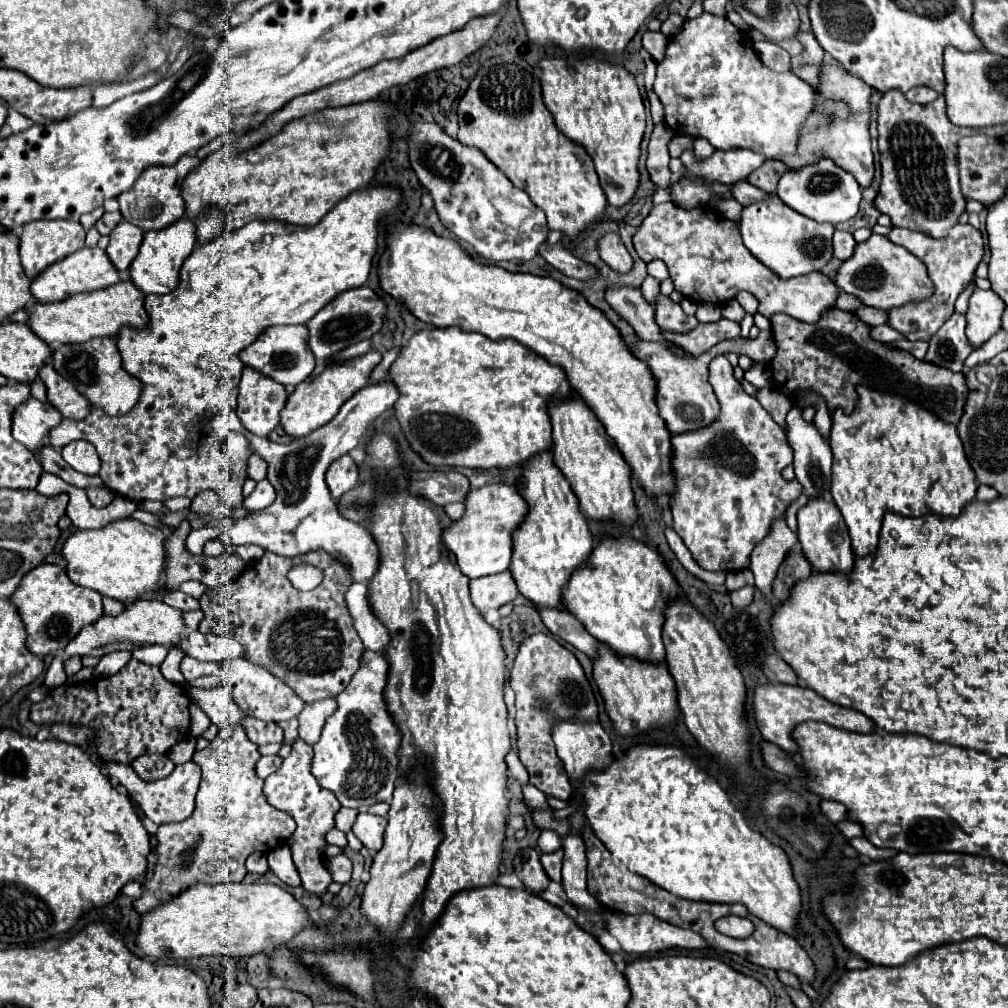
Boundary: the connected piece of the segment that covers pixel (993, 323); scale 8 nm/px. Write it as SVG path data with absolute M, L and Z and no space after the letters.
M976 288L972 292L966 312L968 320L966 336L974 348L980 348L988 338L992 338L1000 330L1002 312L1004 312L1004 302L992 290Z

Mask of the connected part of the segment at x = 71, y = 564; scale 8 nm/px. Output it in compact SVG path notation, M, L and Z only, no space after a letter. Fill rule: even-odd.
M116 520L100 530L72 530L62 544L68 578L84 588L116 600L138 600L142 594L154 594L162 586L166 562L164 534L160 528L138 520Z

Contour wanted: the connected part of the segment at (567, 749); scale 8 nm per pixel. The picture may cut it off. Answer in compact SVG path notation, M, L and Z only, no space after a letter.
M560 720L552 728L552 738L572 780L582 778L588 768L604 768L612 760L612 740L598 722Z

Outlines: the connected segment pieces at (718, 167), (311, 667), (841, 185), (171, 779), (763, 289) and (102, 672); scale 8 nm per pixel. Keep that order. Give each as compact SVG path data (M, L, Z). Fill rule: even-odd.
M746 148L716 150L704 162L694 162L692 172L708 182L714 180L722 184L734 184L738 180L746 180L756 168L764 164L764 160L764 156Z
M266 552L238 580L220 588L208 588L200 596L204 618L198 628L204 634L230 634L244 646L248 662L284 680L302 700L336 698L348 686L356 668L360 668L360 652L364 652L364 644L356 636L352 616L348 616L348 606L344 604L344 592L352 582L348 568L324 552L296 558ZM296 562L310 562L324 572L324 580L316 590L300 592L288 582L286 572Z
M820 160L818 164L806 166L800 172L784 172L778 190L778 198L790 206L792 210L816 220L816 222L828 222L828 224L840 224L856 216L858 204L862 198L862 190L856 182L856 178L842 168L834 166L830 160Z
M102 762L102 766L108 770L108 776L122 784L128 790L128 796L132 802L140 806L146 818L150 818L154 824L168 824L168 822L182 822L194 812L194 796L200 784L200 768L194 762L186 762L174 768L174 772L160 780L142 780L130 764L112 764Z
M670 202L658 204L650 210L646 220L642 220L632 242L636 254L646 264L662 260L670 270L674 288L694 302L724 304L724 300L728 302L740 290L746 290L758 298L760 314L766 318L784 312L802 322L816 322L838 298L836 284L820 272L796 276L792 280L780 280L780 276L768 272L768 268L764 268L764 264L760 264L742 244L738 224L706 208L682 210L672 208Z
M110 652L106 656L100 658L100 662L94 666L94 676L112 676L114 672L118 672L120 668L124 668L124 664L130 660L130 652Z

